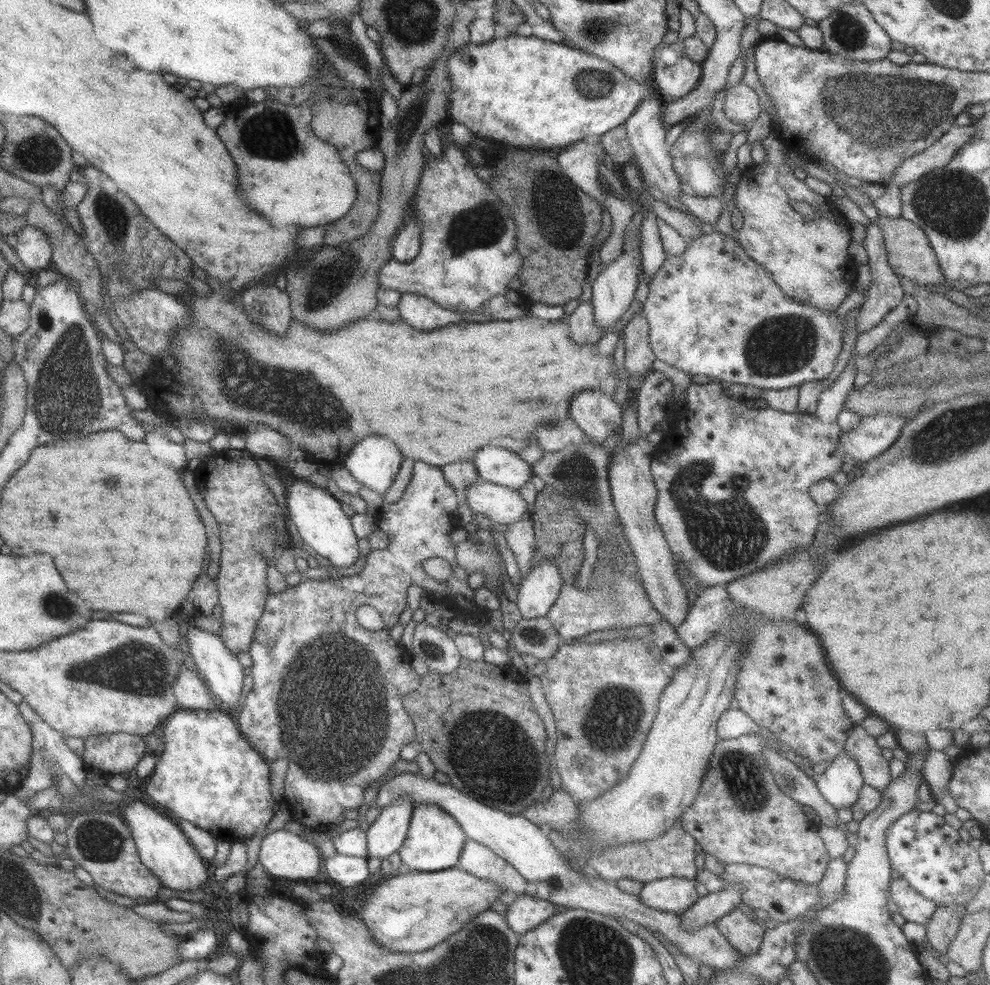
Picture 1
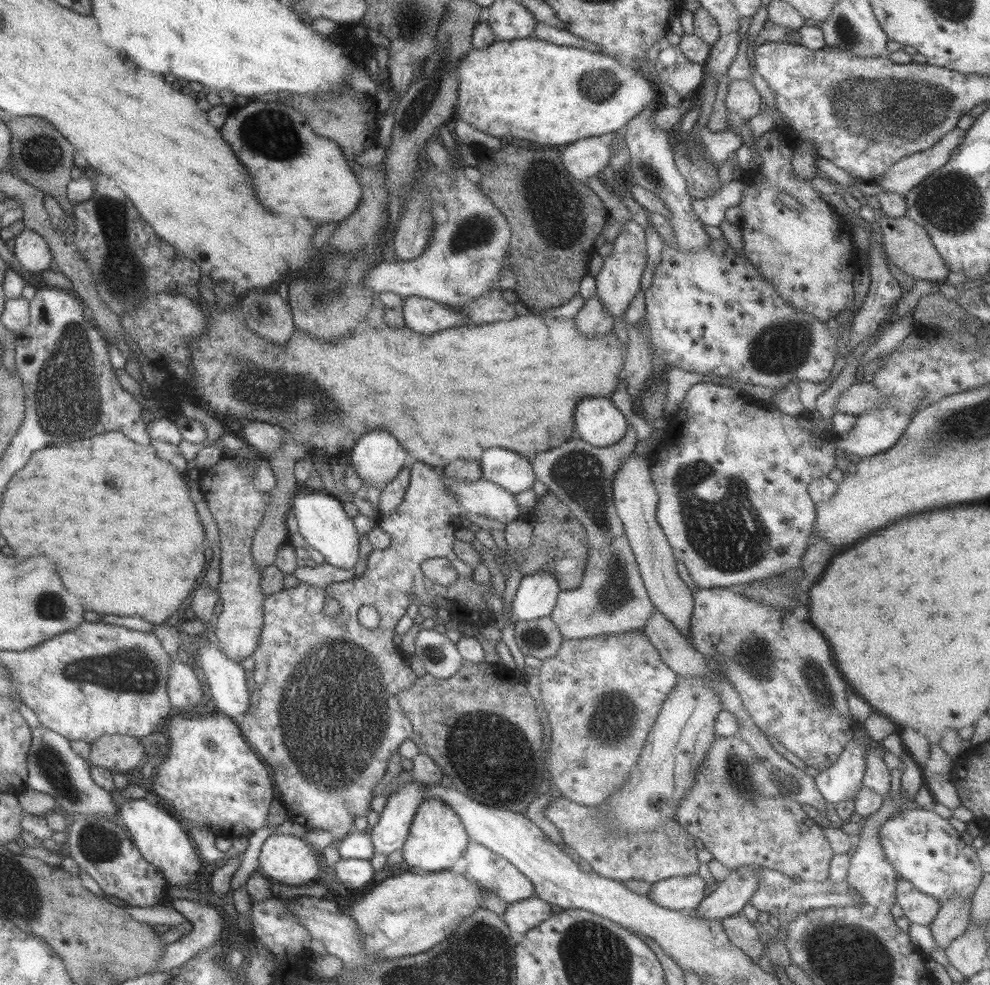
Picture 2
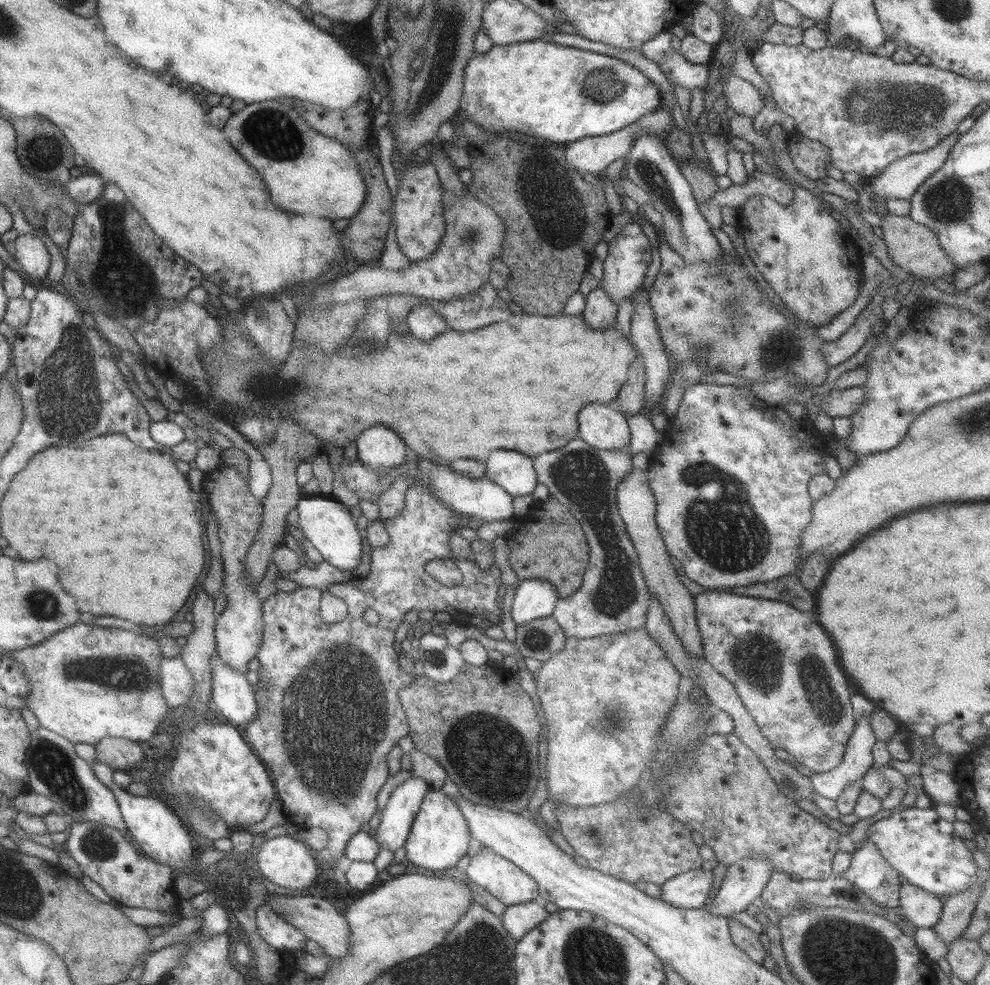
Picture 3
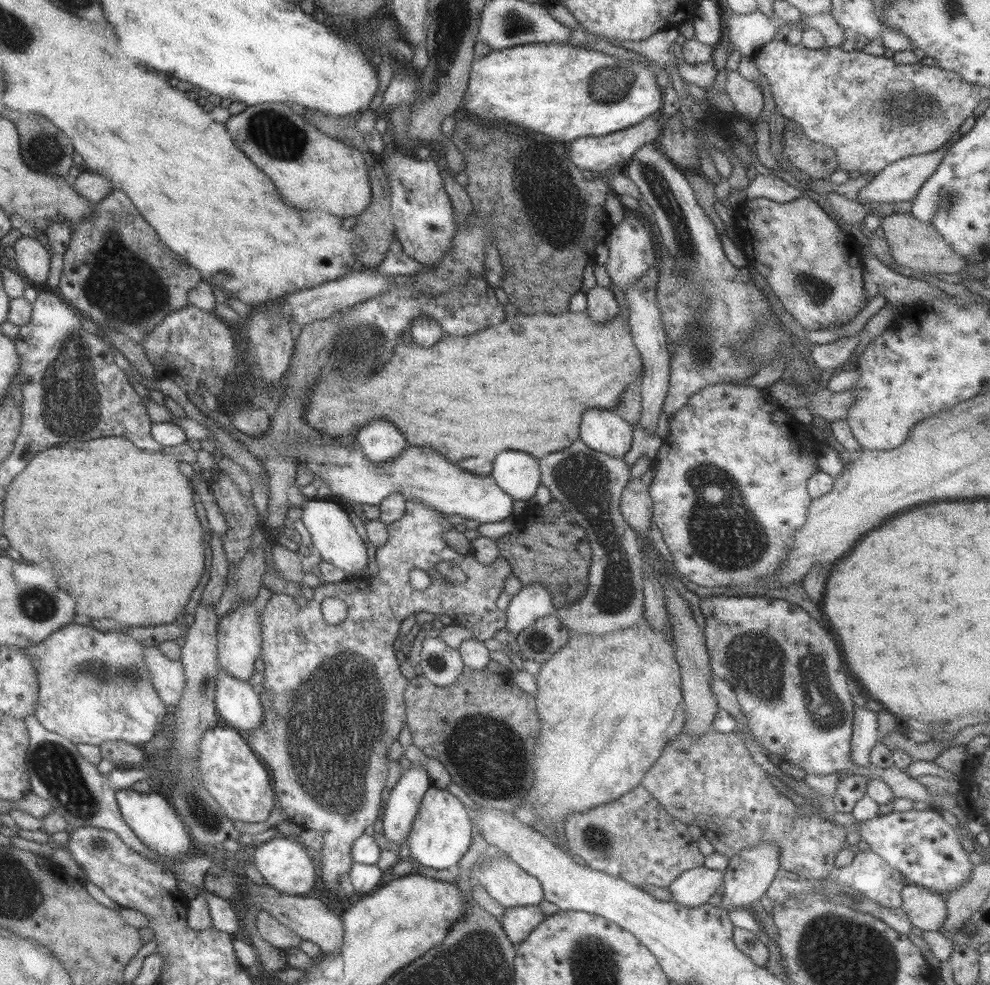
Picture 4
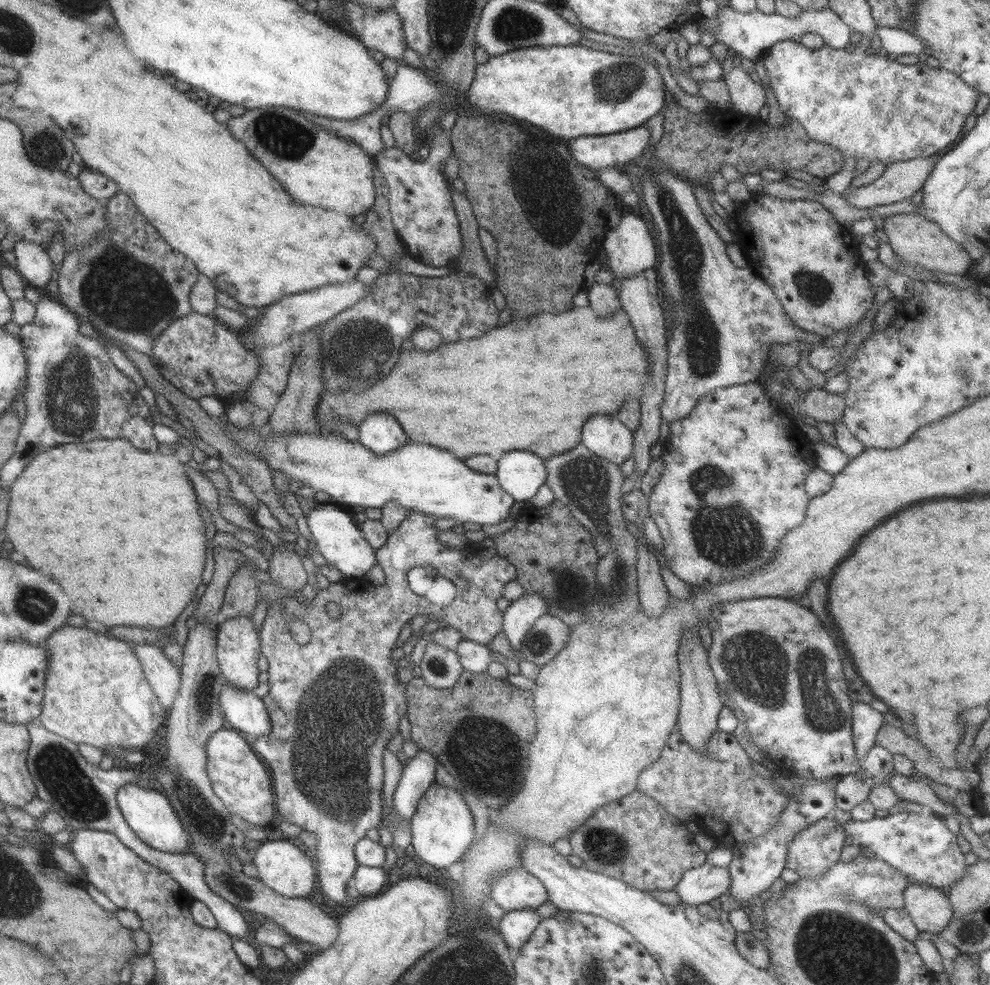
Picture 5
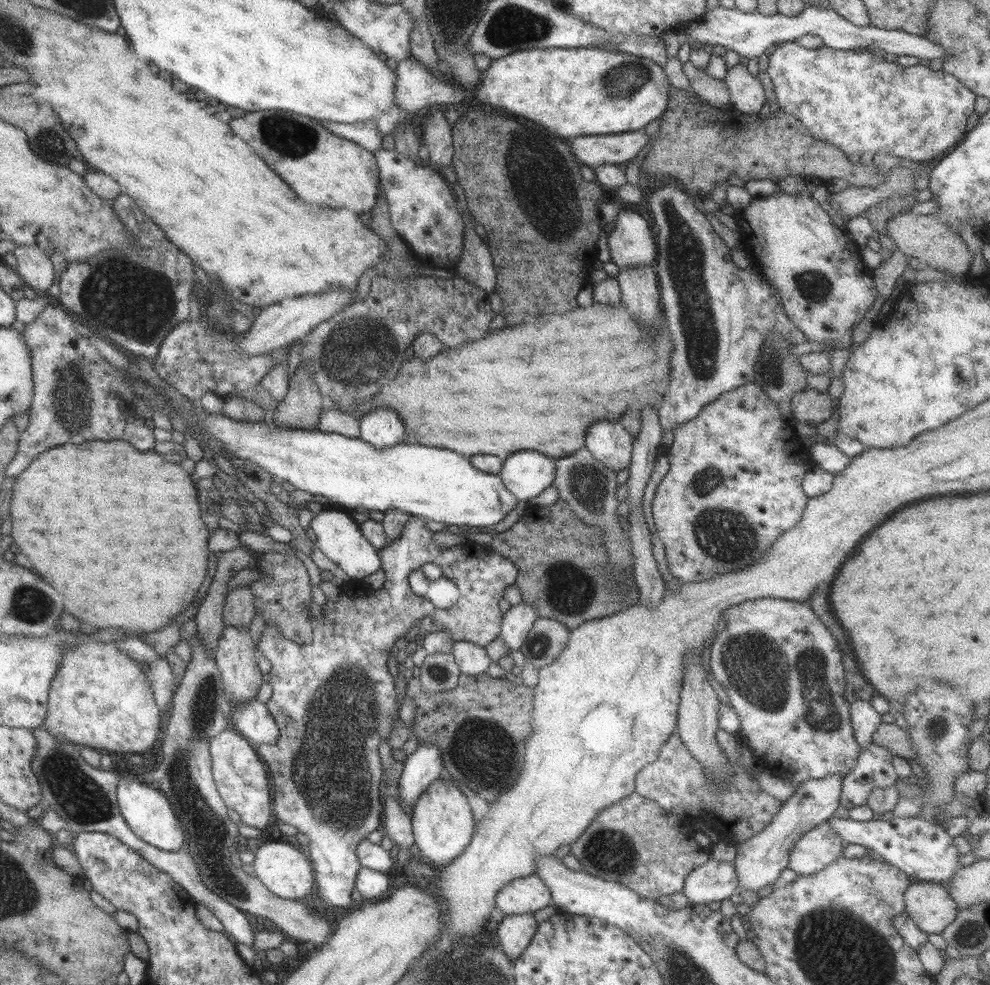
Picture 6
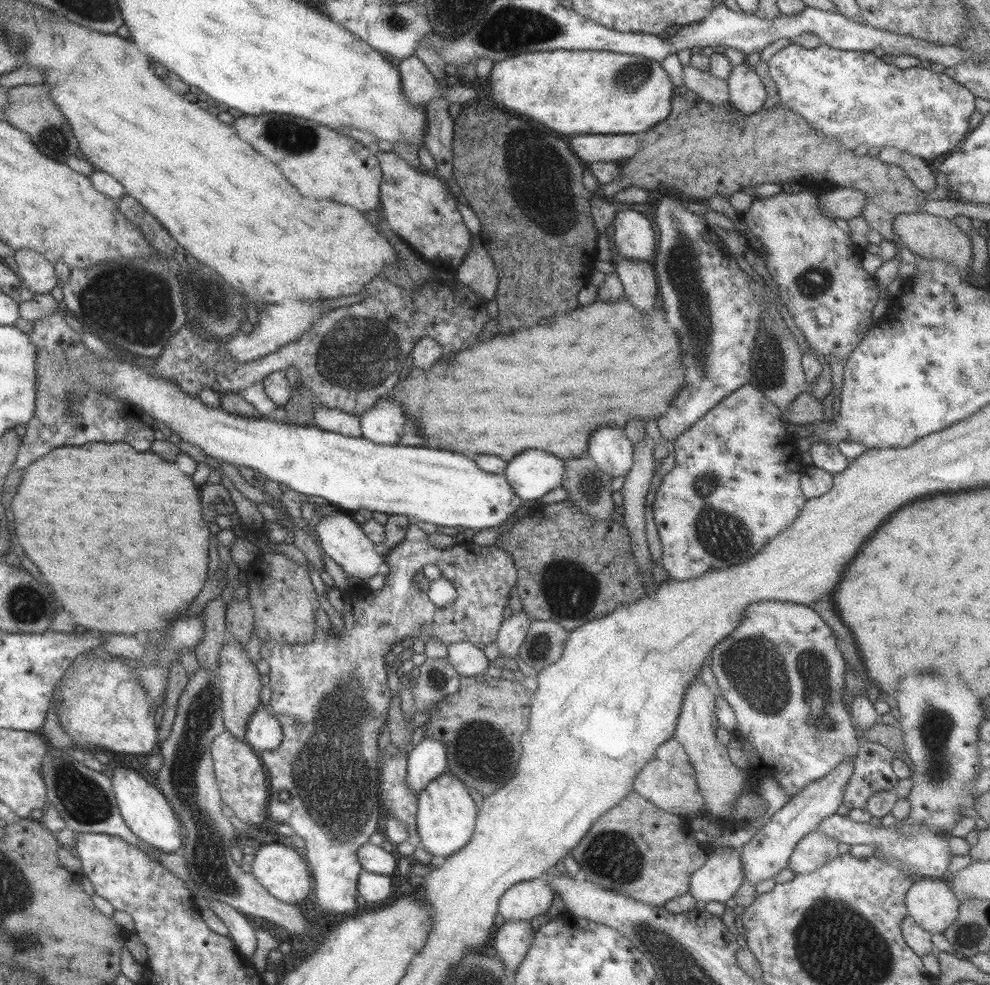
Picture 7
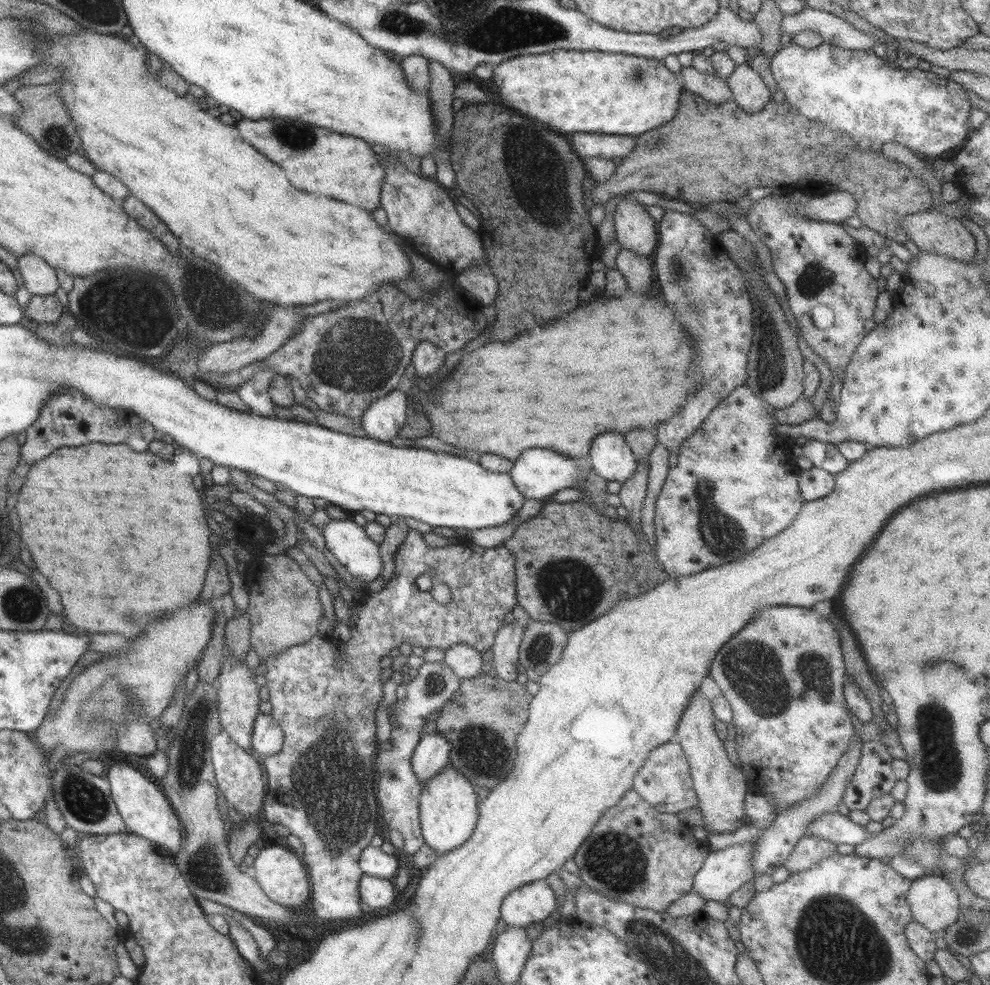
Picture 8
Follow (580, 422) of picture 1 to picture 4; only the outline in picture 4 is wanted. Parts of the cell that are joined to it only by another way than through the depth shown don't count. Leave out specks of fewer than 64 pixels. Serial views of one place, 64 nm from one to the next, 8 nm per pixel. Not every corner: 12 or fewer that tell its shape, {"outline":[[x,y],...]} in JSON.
{"outline":[[613,410],[581,414],[579,438],[623,457],[632,428]]}

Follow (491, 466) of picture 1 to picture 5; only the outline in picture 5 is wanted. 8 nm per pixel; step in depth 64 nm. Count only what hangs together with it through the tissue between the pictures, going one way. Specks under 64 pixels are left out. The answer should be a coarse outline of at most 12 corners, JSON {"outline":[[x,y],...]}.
{"outline":[[525,450],[496,460],[498,485],[527,501],[544,483],[544,459]]}

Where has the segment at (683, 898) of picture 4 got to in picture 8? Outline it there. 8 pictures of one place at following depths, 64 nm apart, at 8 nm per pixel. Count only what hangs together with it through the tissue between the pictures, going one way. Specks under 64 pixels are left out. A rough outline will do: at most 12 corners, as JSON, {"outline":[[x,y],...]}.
{"outline":[[743,845],[709,852],[693,875],[705,902],[728,901],[752,881]]}

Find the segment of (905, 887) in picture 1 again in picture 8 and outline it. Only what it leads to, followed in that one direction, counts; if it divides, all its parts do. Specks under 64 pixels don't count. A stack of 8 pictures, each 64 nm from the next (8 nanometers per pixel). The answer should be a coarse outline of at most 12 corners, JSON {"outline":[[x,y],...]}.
{"outline":[[941,874],[913,879],[912,919],[936,935],[959,916]]}

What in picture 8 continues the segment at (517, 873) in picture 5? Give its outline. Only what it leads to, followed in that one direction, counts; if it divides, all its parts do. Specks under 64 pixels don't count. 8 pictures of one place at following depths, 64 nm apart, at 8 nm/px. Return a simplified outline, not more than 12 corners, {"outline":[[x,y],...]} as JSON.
{"outline":[[537,880],[511,890],[500,918],[511,926],[541,922],[555,894]]}

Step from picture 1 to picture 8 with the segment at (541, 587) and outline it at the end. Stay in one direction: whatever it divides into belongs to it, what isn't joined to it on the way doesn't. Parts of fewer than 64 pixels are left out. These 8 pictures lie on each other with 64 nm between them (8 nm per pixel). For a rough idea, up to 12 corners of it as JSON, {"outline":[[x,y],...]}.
{"outline":[[503,624],[491,646],[496,675],[515,681],[524,627]]}

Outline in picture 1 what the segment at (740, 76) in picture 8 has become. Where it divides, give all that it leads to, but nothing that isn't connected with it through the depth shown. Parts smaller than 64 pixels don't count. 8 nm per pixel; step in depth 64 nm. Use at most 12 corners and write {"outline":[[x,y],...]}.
{"outline":[[742,81],[726,87],[724,111],[752,125],[761,106]]}

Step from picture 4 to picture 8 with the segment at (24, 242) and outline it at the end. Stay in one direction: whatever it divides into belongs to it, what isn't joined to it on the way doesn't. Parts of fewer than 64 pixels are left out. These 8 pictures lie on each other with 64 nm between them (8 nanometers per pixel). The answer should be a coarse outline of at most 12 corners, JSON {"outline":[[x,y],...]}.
{"outline":[[40,256],[16,258],[31,296],[54,295],[56,270]]}

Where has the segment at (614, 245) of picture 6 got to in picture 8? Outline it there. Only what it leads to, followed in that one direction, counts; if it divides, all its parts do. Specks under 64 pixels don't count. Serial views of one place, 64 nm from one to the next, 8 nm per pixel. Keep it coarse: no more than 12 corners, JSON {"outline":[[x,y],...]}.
{"outline":[[616,204],[620,248],[647,257],[657,244],[657,222],[643,205]]}

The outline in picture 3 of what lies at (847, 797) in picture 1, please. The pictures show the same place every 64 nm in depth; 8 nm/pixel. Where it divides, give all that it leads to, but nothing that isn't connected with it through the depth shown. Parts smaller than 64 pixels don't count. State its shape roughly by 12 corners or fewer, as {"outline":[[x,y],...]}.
{"outline":[[857,715],[839,766],[809,777],[814,792],[837,801],[874,764],[876,740]]}

